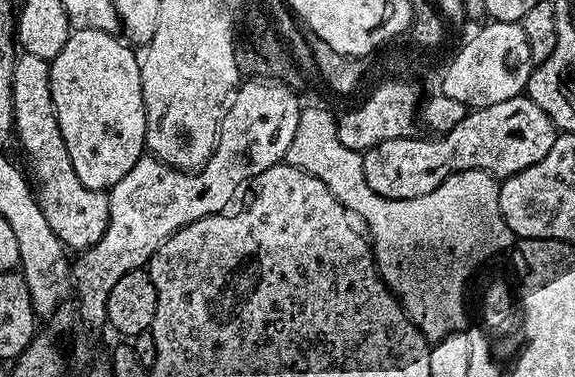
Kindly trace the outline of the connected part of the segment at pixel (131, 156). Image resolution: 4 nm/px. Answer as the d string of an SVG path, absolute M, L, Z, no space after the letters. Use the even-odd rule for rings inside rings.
M97 29L72 30L65 41L65 49L61 49L61 53L50 60L51 92L57 121L61 125L61 137L69 149L77 177L81 177L81 185L94 191L107 191L117 185L117 181L121 181L121 177L125 177L125 173L137 165L147 146L145 97L139 68L141 59L119 38L118 34L101 33Z

